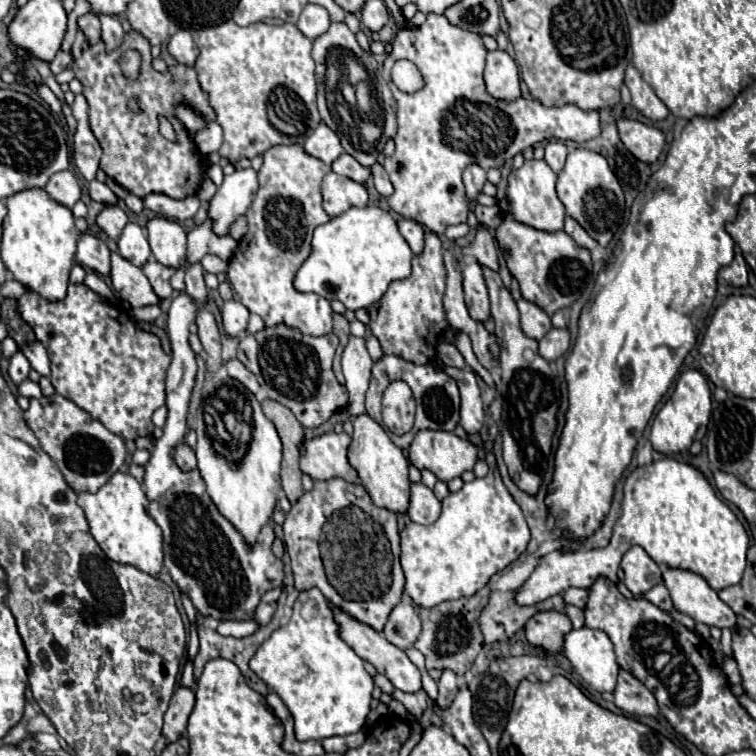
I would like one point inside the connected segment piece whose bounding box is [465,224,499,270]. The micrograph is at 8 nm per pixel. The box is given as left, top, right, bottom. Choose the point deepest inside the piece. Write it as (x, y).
(484, 248)

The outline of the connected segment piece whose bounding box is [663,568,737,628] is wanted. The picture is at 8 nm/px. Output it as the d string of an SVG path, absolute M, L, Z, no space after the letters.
M663 570L663 584L669 588L673 606L677 612L687 614L695 622L733 628L737 622L735 612L717 596L717 592L695 572L689 570Z

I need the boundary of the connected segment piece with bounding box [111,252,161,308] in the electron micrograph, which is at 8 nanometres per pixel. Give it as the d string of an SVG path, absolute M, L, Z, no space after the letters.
M117 252L111 254L111 282L113 282L113 288L117 290L117 294L123 300L127 300L133 308L143 308L143 306L161 302L161 298L153 292L147 276L141 272L141 268L131 264Z

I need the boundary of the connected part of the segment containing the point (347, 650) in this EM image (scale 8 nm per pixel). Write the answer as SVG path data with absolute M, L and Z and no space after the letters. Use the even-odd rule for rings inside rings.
M317 588L301 590L299 598L293 604L291 620L277 628L255 652L251 658L251 670L285 702L295 720L295 736L299 740L323 740L331 736L347 736L355 734L363 728L365 718L369 714L373 678L365 672L363 660L353 652L349 644L339 638L337 624L333 620L333 612L325 602L325 596Z

